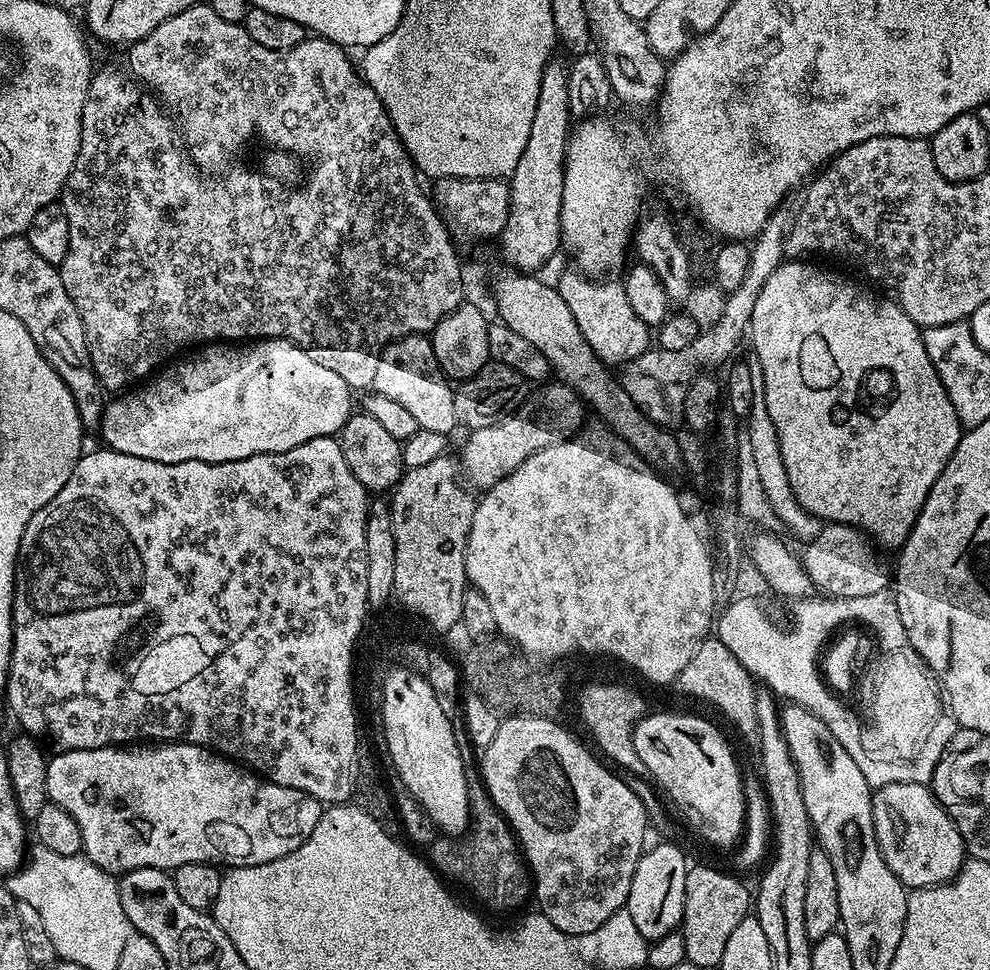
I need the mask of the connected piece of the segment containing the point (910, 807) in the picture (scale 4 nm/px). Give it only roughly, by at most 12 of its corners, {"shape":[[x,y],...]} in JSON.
{"shape":[[928,784],[877,787],[872,822],[905,888],[966,863],[964,839]]}

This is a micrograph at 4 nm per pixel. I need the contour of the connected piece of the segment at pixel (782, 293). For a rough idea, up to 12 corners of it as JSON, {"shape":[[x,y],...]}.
{"shape":[[800,258],[750,325],[801,508],[898,550],[962,425],[891,298]]}

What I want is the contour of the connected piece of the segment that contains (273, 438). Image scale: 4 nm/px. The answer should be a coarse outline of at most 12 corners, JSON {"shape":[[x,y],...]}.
{"shape":[[288,340],[209,342],[109,399],[114,452],[217,464],[336,436]]}

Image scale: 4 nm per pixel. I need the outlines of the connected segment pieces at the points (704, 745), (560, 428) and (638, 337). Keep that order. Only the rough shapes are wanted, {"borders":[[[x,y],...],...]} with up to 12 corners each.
{"borders":[[[649,711],[640,768],[720,848],[745,830],[745,781],[708,720]],[[570,385],[535,389],[500,423],[467,433],[463,479],[487,490],[530,454],[571,440],[586,405]],[[562,273],[554,287],[609,366],[649,351],[623,283]]]}

